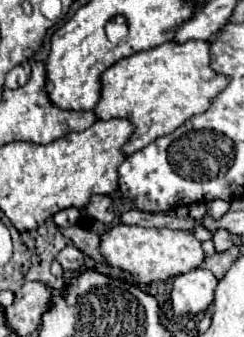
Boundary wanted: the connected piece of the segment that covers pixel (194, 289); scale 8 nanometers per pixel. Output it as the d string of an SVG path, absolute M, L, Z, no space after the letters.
M192 269L190 273L176 275L170 289L170 303L174 315L182 317L204 313L214 299L216 285L216 277L204 269Z

